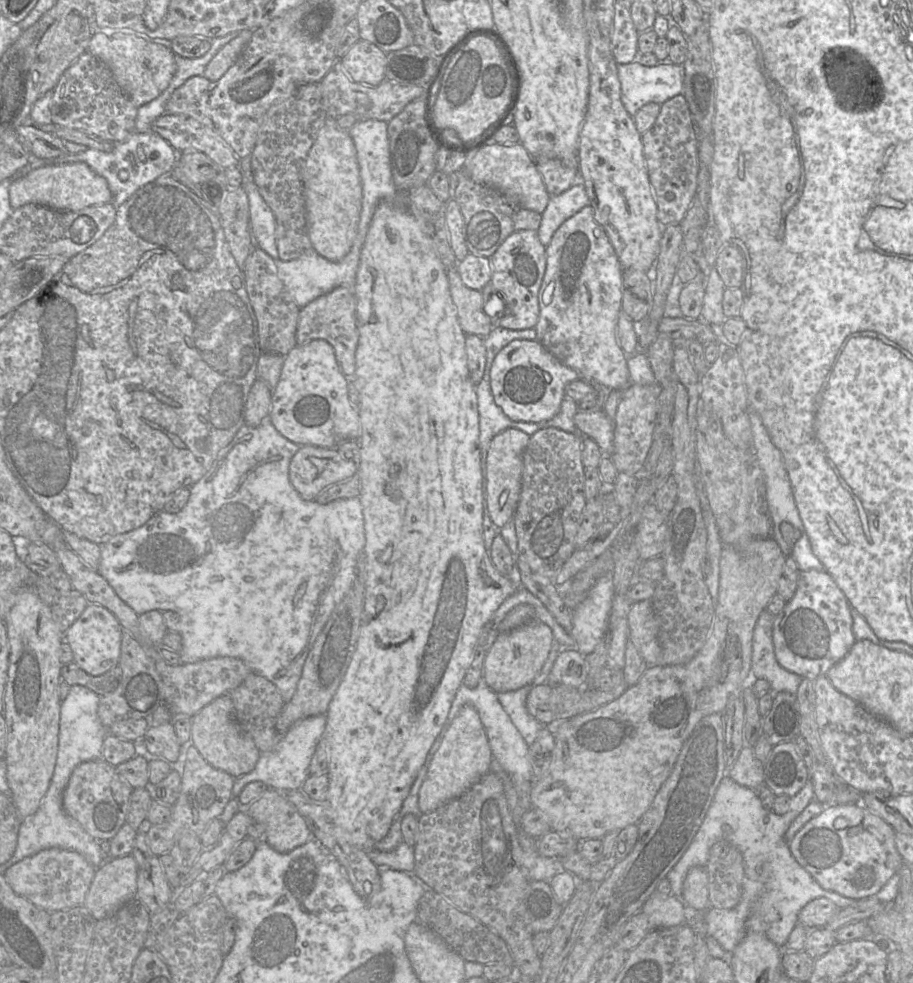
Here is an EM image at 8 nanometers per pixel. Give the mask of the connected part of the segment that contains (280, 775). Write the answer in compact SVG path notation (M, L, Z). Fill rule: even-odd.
M324 714L301 719L295 722L281 736L279 742L270 751L260 752L259 759L253 770L235 778L232 788L232 798L228 801L224 811L219 816L220 820L226 824L240 810L240 804L236 798L242 789L252 781L262 781L268 788L273 788L280 792L287 792L293 789L300 790L303 782L309 776L309 764L317 743L324 733L326 724L327 718Z

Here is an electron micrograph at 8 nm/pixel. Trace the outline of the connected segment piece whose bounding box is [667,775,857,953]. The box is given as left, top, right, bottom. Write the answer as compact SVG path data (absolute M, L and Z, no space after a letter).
M728 775L724 776L693 841L681 859L667 874L671 885L671 895L682 899L683 883L689 869L695 866L705 867L709 859L710 849L715 843L719 841L729 842L741 852L745 875L740 902L731 909L709 908L704 914L708 936L713 937L728 953L731 953L735 949L748 931L764 933L778 947L783 947L793 928L798 924L798 914L801 909L816 898L827 898L839 908L845 908L857 902L855 899L847 898L822 888L812 875L796 861L789 849L785 839L785 833L793 820L813 799L816 799L814 797L813 784L808 780L804 787L796 795L791 797L788 812L784 815L777 815L773 811L767 811L763 808L754 789L741 786Z

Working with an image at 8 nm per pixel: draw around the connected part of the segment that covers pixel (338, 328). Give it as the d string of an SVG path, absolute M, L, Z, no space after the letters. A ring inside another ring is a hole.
M337 287L300 309L296 330L296 345L303 345L317 339L327 341L333 347L341 371L346 377L353 378L359 332L356 318L356 298L351 288Z

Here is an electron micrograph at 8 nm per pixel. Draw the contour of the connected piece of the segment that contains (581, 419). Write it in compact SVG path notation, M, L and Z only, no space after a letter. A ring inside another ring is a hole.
M602 409L594 412L578 411L574 416L574 424L579 433L597 443L603 455L610 456L613 451L614 422Z

